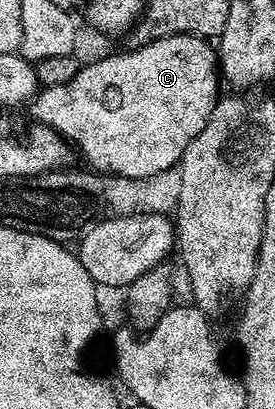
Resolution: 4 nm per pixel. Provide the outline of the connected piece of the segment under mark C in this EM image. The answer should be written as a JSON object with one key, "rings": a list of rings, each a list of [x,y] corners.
{"rings":[[[174,34],[165,36],[161,40],[153,40],[144,46],[124,49],[124,54],[111,54],[108,58],[99,58],[96,62],[80,65],[77,76],[69,80],[69,84],[57,84],[40,89],[30,103],[29,109],[35,117],[36,123],[44,126],[52,126],[59,134],[60,138],[71,143],[72,147],[88,162],[86,165],[92,171],[98,172],[103,176],[115,175],[117,177],[147,177],[157,176],[159,172],[165,172],[166,169],[178,167],[183,159],[183,153],[188,144],[195,139],[197,132],[205,128],[209,116],[213,112],[216,102],[221,97],[219,91],[219,82],[221,86],[221,71],[217,65],[217,50],[214,45],[206,38],[199,38],[196,34]]]}

